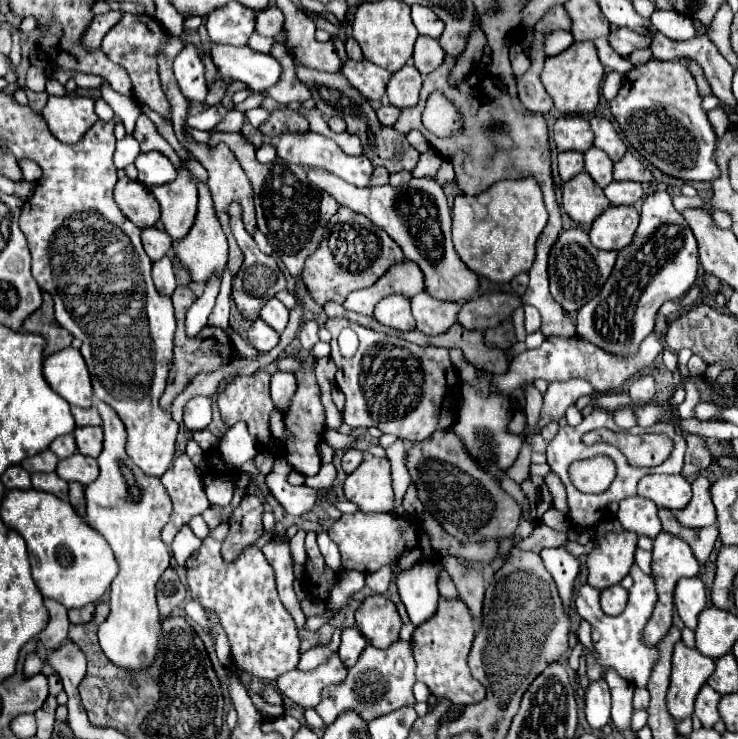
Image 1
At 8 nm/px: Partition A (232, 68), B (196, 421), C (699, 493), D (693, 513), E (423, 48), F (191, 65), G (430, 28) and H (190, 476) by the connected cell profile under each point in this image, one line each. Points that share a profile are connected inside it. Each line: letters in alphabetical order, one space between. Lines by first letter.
A
B
C D
E
F
G
H

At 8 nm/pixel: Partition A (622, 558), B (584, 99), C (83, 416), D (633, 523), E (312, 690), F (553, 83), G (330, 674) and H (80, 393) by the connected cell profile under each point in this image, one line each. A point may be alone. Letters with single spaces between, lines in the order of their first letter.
A
B F
C
D
E G
H

